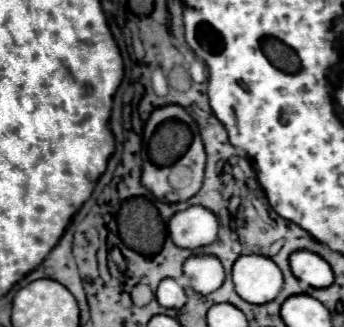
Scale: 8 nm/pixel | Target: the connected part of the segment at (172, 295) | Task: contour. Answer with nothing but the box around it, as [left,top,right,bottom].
[156,278,186,310]

